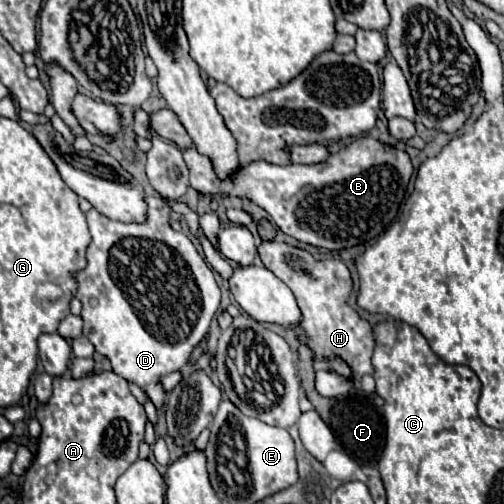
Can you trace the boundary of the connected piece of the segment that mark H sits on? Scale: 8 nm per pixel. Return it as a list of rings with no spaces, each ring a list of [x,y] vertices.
[[[261,242],[259,246],[259,256],[263,260],[263,264],[283,282],[289,284],[291,292],[297,298],[297,304],[303,312],[303,320],[301,320],[301,330],[305,330],[307,340],[305,344],[315,352],[315,370],[329,370],[335,374],[341,374],[349,380],[361,380],[365,374],[373,374],[375,368],[371,364],[371,354],[375,352],[375,336],[373,336],[373,328],[369,326],[369,322],[361,320],[361,316],[347,306],[347,296],[349,296],[349,270],[341,260],[316,260],[310,252],[305,249],[293,248],[287,246],[285,242]]]

